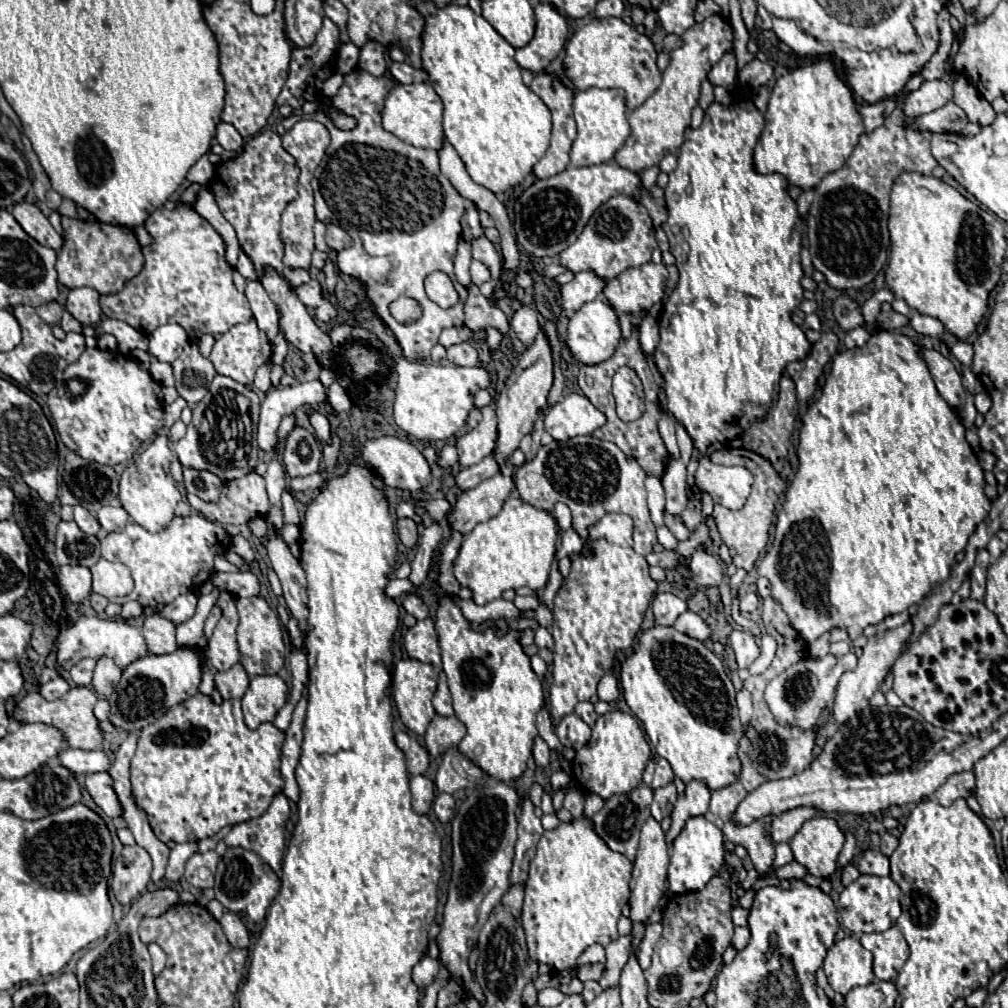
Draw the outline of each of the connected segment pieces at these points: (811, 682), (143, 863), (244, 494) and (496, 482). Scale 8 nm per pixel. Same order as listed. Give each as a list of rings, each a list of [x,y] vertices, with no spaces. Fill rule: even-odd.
[[[849,652],[845,656],[827,654],[825,658],[819,658],[819,660],[801,660],[799,664],[793,664],[791,668],[787,668],[783,674],[771,680],[765,690],[765,702],[775,714],[775,720],[779,720],[781,724],[795,724],[805,730],[813,728],[821,710],[833,704],[839,676],[855,668],[857,662],[858,657],[855,653]]]
[[[137,844],[135,846],[123,846],[121,856],[113,864],[113,878],[111,878],[111,890],[113,890],[115,898],[119,900],[119,904],[129,906],[135,898],[139,898],[139,894],[149,884],[149,876],[151,876],[151,856],[147,854],[147,850],[137,846]]]
[[[257,472],[225,482],[217,504],[207,504],[197,496],[189,496],[189,504],[207,520],[217,520],[221,524],[247,524],[253,518],[267,516],[271,510],[265,480]]]
[[[499,472],[493,478],[483,480],[477,488],[459,494],[453,510],[447,514],[449,528],[467,534],[479,522],[487,522],[489,518],[497,516],[513,488],[513,478]]]

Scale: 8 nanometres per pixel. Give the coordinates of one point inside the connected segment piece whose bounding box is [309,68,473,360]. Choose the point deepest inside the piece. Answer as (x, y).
(369, 181)

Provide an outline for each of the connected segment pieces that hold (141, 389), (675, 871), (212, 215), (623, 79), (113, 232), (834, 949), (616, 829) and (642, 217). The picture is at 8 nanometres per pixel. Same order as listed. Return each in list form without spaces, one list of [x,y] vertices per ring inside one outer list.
[[[87,348],[75,364],[69,364],[63,372],[63,382],[55,386],[47,396],[49,412],[55,420],[55,430],[61,436],[61,442],[77,452],[85,460],[93,460],[99,464],[115,466],[129,460],[141,442],[149,440],[157,430],[163,428],[163,408],[159,402],[161,386],[143,372],[131,356],[119,352],[103,352],[99,348]]]
[[[705,816],[689,818],[671,848],[669,878],[667,878],[669,890],[673,894],[679,894],[679,892],[691,892],[703,888],[703,884],[707,884],[707,880],[711,880],[711,876],[715,876],[721,870],[723,854],[725,854],[723,832]]]
[[[201,186],[199,190],[199,196],[197,196],[197,202],[195,202],[195,212],[205,218],[217,232],[219,236],[223,238],[225,242],[225,260],[227,264],[233,268],[233,282],[235,286],[243,292],[243,284],[245,284],[245,278],[235,270],[235,264],[237,264],[237,256],[239,256],[239,244],[237,244],[237,236],[235,236],[235,230],[233,226],[223,218],[213,194],[209,192],[207,186]]]
[[[593,18],[587,26],[577,30],[565,48],[563,66],[577,90],[589,88],[621,88],[629,110],[641,106],[659,86],[661,70],[657,68],[657,52],[653,42],[639,34],[621,18]]]
[[[61,216],[63,224],[63,248],[57,254],[57,274],[59,282],[65,288],[89,286],[101,294],[119,292],[131,276],[137,276],[143,268],[143,254],[135,234],[125,226],[101,224],[101,222],[83,222],[77,218]]]
[[[847,936],[843,938],[841,942],[835,942],[829,950],[827,950],[827,956],[823,960],[823,970],[827,974],[827,980],[831,984],[831,988],[839,994],[847,994],[851,988],[855,986],[865,986],[869,982],[875,980],[875,974],[873,974],[873,956],[869,950],[865,950],[859,942],[859,938],[855,936]]]
[[[637,786],[637,788],[631,790],[631,792],[611,796],[611,798],[605,802],[603,810],[593,816],[595,832],[607,842],[607,846],[609,846],[611,850],[625,854],[629,860],[635,860],[635,852],[637,852],[637,846],[639,846],[641,826],[643,826],[645,820],[651,816],[651,814],[649,814],[651,800],[653,800],[653,790],[647,788],[647,786]]]
[[[615,196],[593,212],[577,242],[559,254],[559,264],[571,270],[573,274],[591,270],[601,280],[611,280],[627,268],[651,262],[651,252],[655,248],[657,240],[653,234],[653,222],[645,206],[633,200],[631,196]]]

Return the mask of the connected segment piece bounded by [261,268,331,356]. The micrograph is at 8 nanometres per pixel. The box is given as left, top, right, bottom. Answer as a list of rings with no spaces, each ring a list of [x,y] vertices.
[[[265,268],[261,284],[277,306],[279,330],[283,332],[289,344],[297,346],[305,354],[311,352],[315,356],[321,356],[323,352],[331,350],[331,340],[327,332],[321,332],[309,310],[291,292],[289,282],[285,278],[281,278],[275,270]]]

